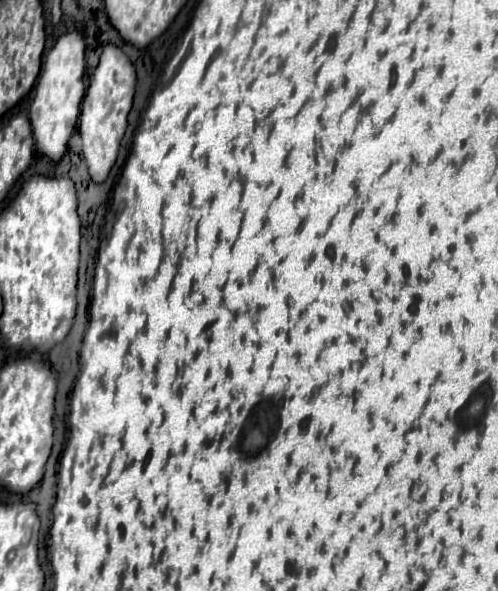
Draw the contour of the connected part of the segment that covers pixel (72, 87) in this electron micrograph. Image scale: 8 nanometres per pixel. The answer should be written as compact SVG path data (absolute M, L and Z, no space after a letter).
M78 29L66 31L56 39L44 57L40 75L34 87L34 101L30 107L30 123L34 129L34 141L40 153L48 155L52 161L60 161L66 153L68 139L78 123L80 103L86 93L86 59L84 59L84 37Z

